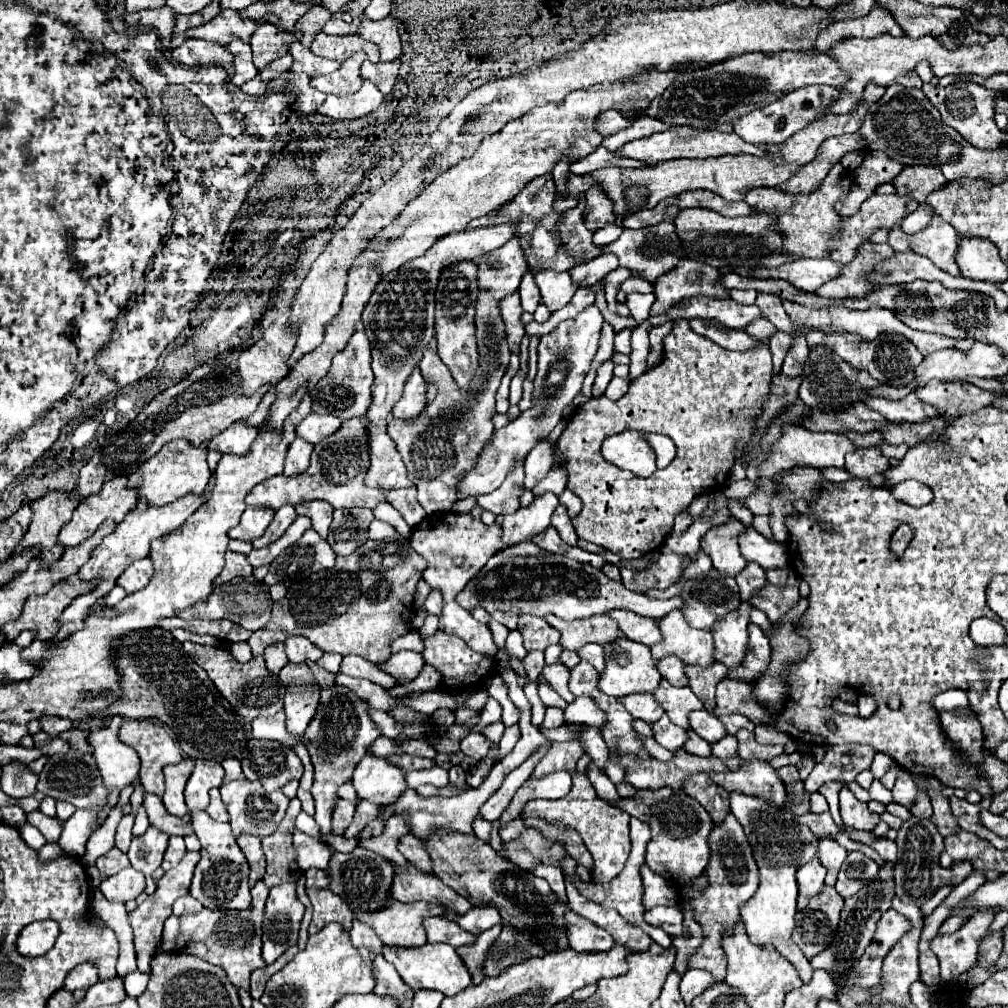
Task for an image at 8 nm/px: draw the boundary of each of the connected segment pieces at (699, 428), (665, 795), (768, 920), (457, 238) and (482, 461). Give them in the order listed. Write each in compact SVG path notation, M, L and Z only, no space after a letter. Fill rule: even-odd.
M675 320L673 330L663 346L665 358L661 364L633 380L623 400L613 402L605 396L599 396L579 406L553 450L553 468L567 470L567 488L583 502L581 512L573 518L573 526L579 538L599 544L605 550L619 554L621 558L639 558L661 548L673 528L675 516L683 512L693 498L715 494L725 488L729 470L735 464L737 450L743 450L743 446L753 438L757 418L761 416L763 402L771 390L771 382L767 382L767 378L771 378L771 350L765 344L745 352L725 350L709 338L695 334L687 320ZM627 428L669 436L677 446L677 456L671 466L665 470L655 470L649 478L639 478L629 470L621 470L609 464L601 456L601 444L607 436L625 432Z
M659 788L639 790L635 798L623 798L623 802L619 802L619 808L651 826L653 838L647 844L647 866L655 874L667 878L669 882L693 880L703 874L711 858L709 834L713 830L713 822L699 802L695 802L685 792L677 794L669 788Z
M731 792L731 812L747 832L749 844L753 848L753 856L759 866L759 876L761 876L757 892L747 904L741 906L743 908L741 920L747 928L747 934L751 942L755 942L757 946L773 946L775 940L789 942L795 926L795 912L797 912L795 870L815 856L817 838L809 830L809 826L803 826L795 820L781 818L785 816L783 810L767 804L761 798L751 798L739 792Z
M503 224L503 226L481 226L479 230L461 230L461 232L453 232L453 234L447 234L445 238L441 238L427 254L403 264L399 270L387 274L379 284L377 288L373 290L373 296L371 300L367 302L367 308L363 312L363 326L365 326L365 334L369 336L369 342L371 342L371 350L373 350L373 374L375 374L375 382L371 386L373 390L373 402L369 406L369 412L367 412L367 418L371 420L369 424L369 448L371 448L371 466L367 470L367 486L371 488L381 488L381 490L397 490L397 488L415 488L415 484L407 478L405 474L405 466L397 454L395 443L391 438L387 438L387 432L385 432L385 426L387 426L387 417L391 414L393 406L397 403L397 400L401 398L401 392L403 392L403 384L405 380L409 378L409 374L413 372L413 368L417 366L417 362L421 360L423 356L423 348L429 344L429 340L433 338L435 330L433 330L433 320L435 320L435 288L437 288L437 280L439 280L439 274L445 266L449 264L455 264L455 262L461 262L461 260L477 260L481 258L483 254L491 252L491 250L497 250L499 246L503 246L505 242L509 242L511 238L515 236L515 226L509 224Z
M597 306L585 308L575 320L561 322L551 334L543 336L539 342L539 370L533 380L533 408L519 414L517 420L509 422L505 428L493 432L491 446L483 448L477 466L459 482L459 498L479 496L493 492L501 486L507 472L511 472L519 462L525 462L527 454L537 446L539 440L545 440L549 432L561 422L563 410L573 402L579 394L585 374L589 372L589 364L593 354L599 348L603 316Z

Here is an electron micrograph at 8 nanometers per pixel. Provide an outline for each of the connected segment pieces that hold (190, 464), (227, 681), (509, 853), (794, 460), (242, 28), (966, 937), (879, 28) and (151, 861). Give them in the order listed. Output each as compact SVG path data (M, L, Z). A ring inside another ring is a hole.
M171 442L163 446L153 458L149 458L139 470L129 474L127 486L137 490L137 496L145 500L149 506L161 506L167 502L175 502L185 494L203 496L211 472L207 468L207 446L191 446L189 442Z
M183 642L183 648L189 654L189 658L193 658L209 674L209 678L217 686L217 690L231 702L235 712L241 714L243 718L253 720L257 716L273 716L283 708L285 686L283 686L283 682L279 682L279 676L275 676L275 674L271 674L271 670L267 670L263 656L253 656L251 662L239 664L231 656L231 652L221 650L221 648L203 646L203 644L195 644L195 642Z
M527 828L527 832L513 840L513 842L505 842L505 848L501 852L501 856L505 856L507 860L511 860L513 864L517 864L523 870L531 870L535 864L543 862L543 864L553 864L559 866L559 860L565 856L565 848L559 842L549 842L541 836L541 832Z
M785 426L785 434L779 442L775 442L773 452L765 456L765 462L761 466L761 478L775 476L781 468L795 468L795 466L811 466L817 470L825 468L845 468L845 454L855 452L857 446L843 434L831 434L831 432L813 432L803 426Z
M221 10L221 14L215 16L207 24L203 24L199 28L191 28L185 34L173 34L171 48L181 46L187 38L201 38L201 40L209 40L209 42L219 42L223 46L237 38L243 42L249 42L251 34L255 32L255 26L259 26L259 24L263 24L263 22L245 20L235 10Z
M979 910L971 920L953 934L937 934L931 940L931 950L941 964L941 982L953 984L959 974L973 968L977 960L977 944L981 936L989 930L997 910Z
M875 6L869 16L855 18L855 20L841 20L831 24L827 30L819 34L817 50L827 52L833 44L847 40L847 38L875 38L879 34L891 34L901 36L903 30L897 26L893 16L885 10Z
M149 826L149 830L143 836L133 838L133 842L131 842L127 856L131 860L131 866L137 868L139 872L143 872L145 878L147 878L145 894L153 894L155 888L157 888L151 874L161 866L163 852L167 848L167 840L169 840L169 834Z

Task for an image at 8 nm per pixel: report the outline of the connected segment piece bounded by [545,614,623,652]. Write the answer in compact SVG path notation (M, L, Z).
M601 614L585 620L573 620L573 622L565 622L555 616L547 616L545 620L561 632L561 646L573 652L577 652L589 642L595 642L601 646L611 644L615 638L621 638L623 634L619 632L617 622L609 618L609 614Z

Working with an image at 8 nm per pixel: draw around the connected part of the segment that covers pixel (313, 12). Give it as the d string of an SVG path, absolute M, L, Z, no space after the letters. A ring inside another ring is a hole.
M313 6L307 14L303 14L295 26L293 32L301 32L301 44L303 46L311 46L311 42L315 40L315 36L321 32L321 28L325 26L325 22L331 18L331 12L323 6Z

